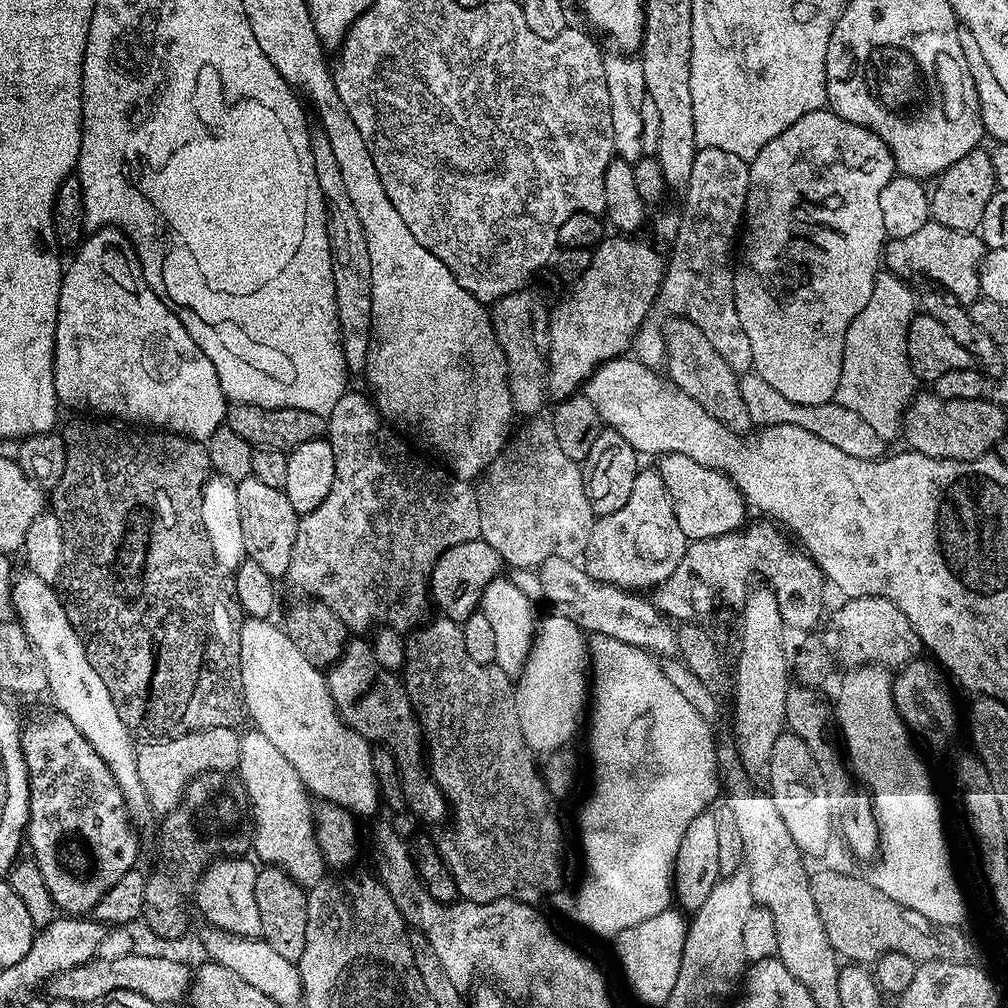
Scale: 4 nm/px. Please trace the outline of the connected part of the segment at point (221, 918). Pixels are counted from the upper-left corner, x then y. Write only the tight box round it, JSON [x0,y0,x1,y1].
[194,856,261,936]

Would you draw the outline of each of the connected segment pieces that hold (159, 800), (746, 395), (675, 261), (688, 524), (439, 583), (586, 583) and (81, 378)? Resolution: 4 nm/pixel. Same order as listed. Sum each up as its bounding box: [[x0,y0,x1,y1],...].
[[135,728,238,818],[739,374,885,460],[659,148,752,374],[658,454,750,542],[428,540,502,624],[537,558,679,658],[52,226,226,441]]

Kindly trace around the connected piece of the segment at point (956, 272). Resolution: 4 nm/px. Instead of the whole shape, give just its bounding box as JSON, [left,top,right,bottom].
[882,222,986,302]

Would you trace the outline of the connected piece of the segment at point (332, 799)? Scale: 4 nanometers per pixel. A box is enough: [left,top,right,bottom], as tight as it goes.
[236,618,382,818]

